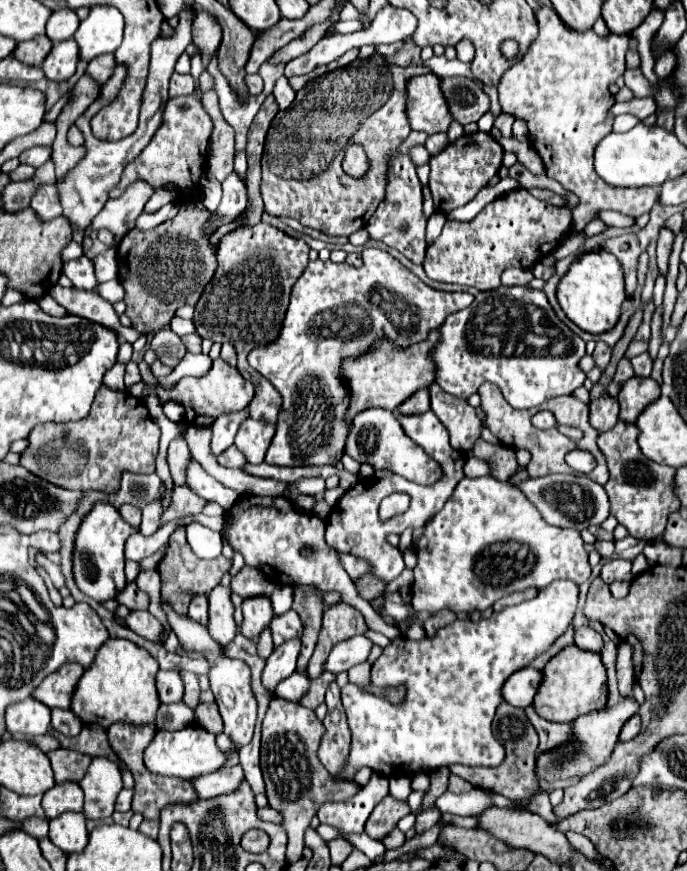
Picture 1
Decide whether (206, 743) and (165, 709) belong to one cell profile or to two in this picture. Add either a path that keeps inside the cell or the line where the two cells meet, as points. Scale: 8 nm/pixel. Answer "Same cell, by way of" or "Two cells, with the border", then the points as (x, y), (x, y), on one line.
Two cells, with the border (157, 730), (181, 730), (182, 728), (185, 728), (185, 725), (193, 724), (193, 721), (195, 721)

